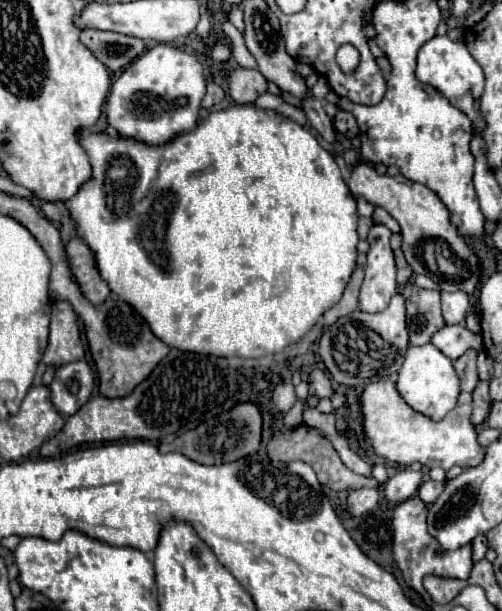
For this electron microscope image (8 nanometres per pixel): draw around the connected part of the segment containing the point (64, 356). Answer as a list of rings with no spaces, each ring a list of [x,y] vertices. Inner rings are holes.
[[[53,302],[51,314],[51,334],[49,344],[43,354],[45,364],[67,364],[81,360],[85,356],[81,332],[79,332],[79,318],[71,304],[67,302]]]

